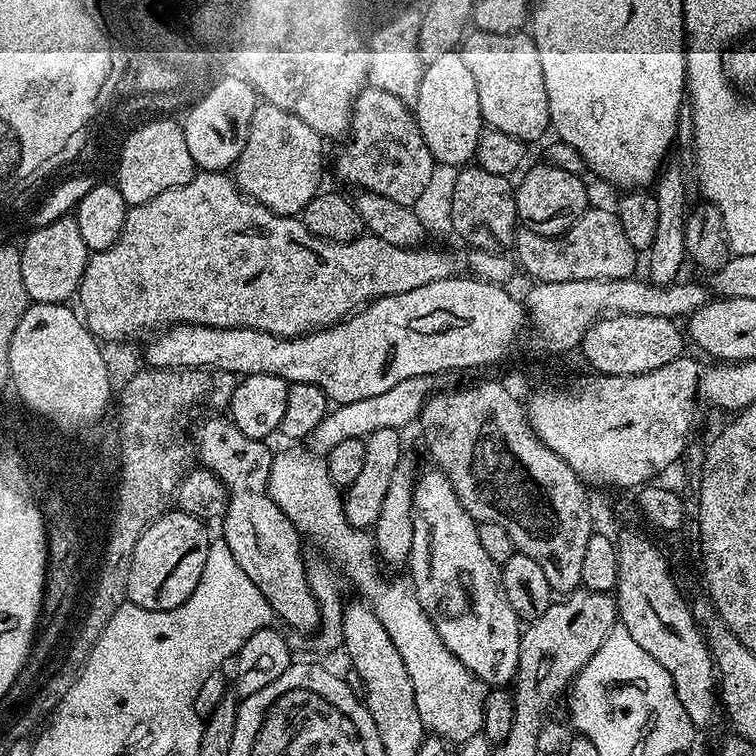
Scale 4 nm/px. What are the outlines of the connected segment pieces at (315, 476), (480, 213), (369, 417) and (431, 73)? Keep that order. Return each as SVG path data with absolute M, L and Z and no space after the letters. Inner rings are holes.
M288 446L284 453L277 455L272 462L272 480L274 481L274 499L281 510L290 518L293 526L302 534L308 532L318 539L324 540L324 552L332 556L332 560L352 579L352 584L361 592L363 599L370 602L373 614L386 626L386 634L394 638L394 646L398 646L398 654L402 654L402 662L406 662L406 670L410 674L410 682L414 682L414 702L418 702L418 714L422 714L425 729L433 737L446 740L453 746L481 735L484 727L484 703L489 694L483 680L476 676L450 650L446 650L446 642L438 634L434 622L422 610L422 602L418 602L416 589L411 579L396 580L387 584L380 573L381 561L376 555L376 545L371 531L356 528L349 522L344 513L344 496L341 489L332 481L328 473L327 463L319 455L303 452L300 446Z
M464 166L459 169L456 181L452 184L452 201L448 204L448 216L452 219L452 228L468 243L469 249L477 248L483 252L504 252L511 249L516 242L518 217L516 214L516 189L513 181L506 176L490 174L475 166Z
M418 376L416 378L406 378L403 382L398 382L391 389L383 394L376 394L372 398L364 398L361 401L341 404L329 411L324 416L322 422L316 427L312 435L312 442L315 442L321 453L326 454L330 449L346 441L350 437L366 438L374 430L386 428L405 429L411 421L417 421L419 414L424 408L429 396L436 390L435 377Z
M459 51L438 54L438 58L427 61L414 115L437 165L464 166L475 157L480 131L486 125L478 106L478 86L474 86L474 78L466 62L462 62Z

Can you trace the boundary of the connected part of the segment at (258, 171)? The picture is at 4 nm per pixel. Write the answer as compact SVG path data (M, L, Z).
M267 102L261 103L254 110L254 118L250 122L250 130L246 138L246 146L234 165L234 179L237 188L250 200L257 200L279 216L299 217L303 213L306 202L321 191L320 179L324 176L324 144L325 141L302 118L290 114L286 110L278 110L278 106Z

